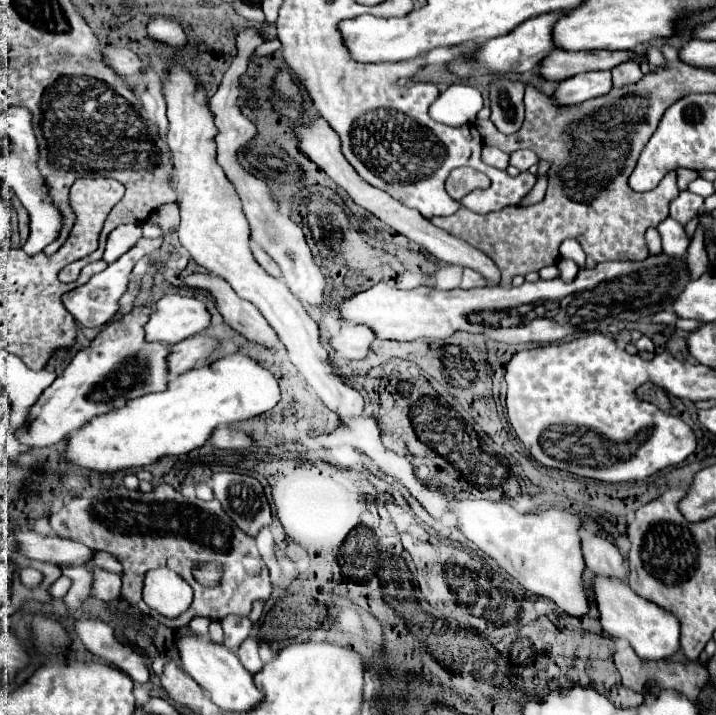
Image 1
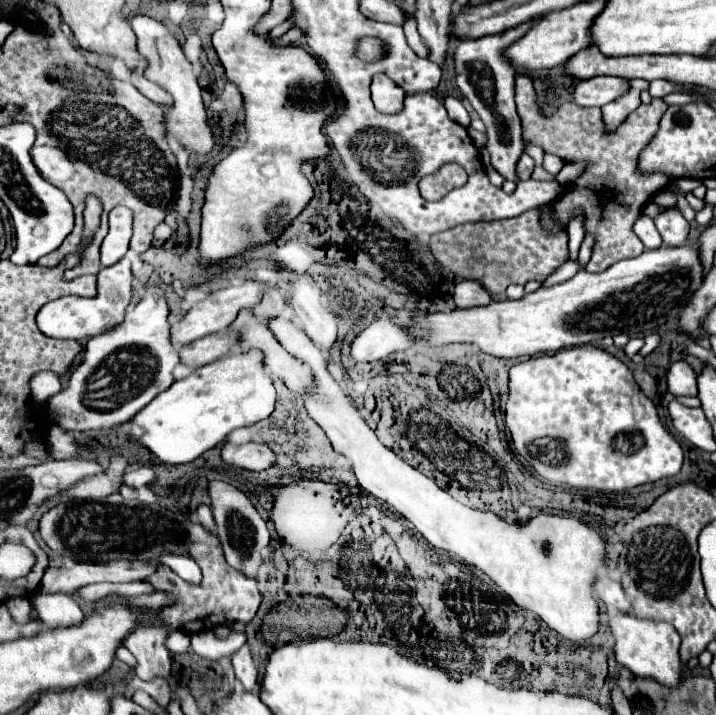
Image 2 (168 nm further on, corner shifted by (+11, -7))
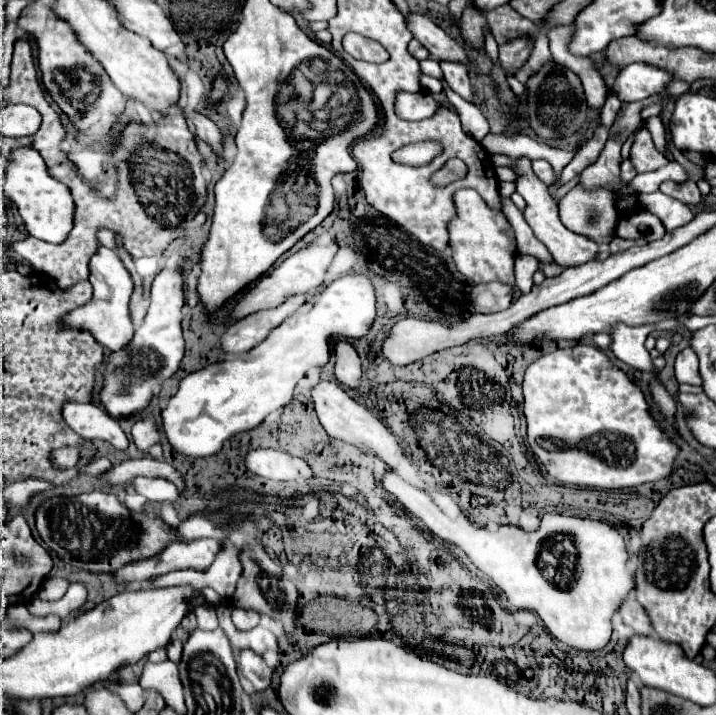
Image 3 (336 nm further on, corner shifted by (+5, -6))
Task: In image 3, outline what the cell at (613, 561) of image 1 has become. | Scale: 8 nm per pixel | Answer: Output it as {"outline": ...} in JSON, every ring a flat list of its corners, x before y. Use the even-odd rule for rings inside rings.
{"outline":[[630,595,626,597,626,601,622,601,622,605,618,607,618,615,622,617,622,621,626,625,630,625,638,635,652,635,652,625,650,619,644,611,644,607]]}

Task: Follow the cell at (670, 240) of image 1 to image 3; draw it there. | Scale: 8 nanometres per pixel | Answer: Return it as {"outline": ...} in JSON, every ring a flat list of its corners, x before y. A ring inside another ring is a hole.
{"outline":[[656,191,656,193,640,193,638,195,638,201,640,201,640,207,654,213,662,225,666,227,666,231,672,231,672,229,678,229,686,223,690,223,694,219,692,211,688,205]]}

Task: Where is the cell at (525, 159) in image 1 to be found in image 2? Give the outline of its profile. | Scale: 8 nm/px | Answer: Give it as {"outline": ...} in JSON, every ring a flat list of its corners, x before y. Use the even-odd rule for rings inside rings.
{"outline":[[522,154,520,162,518,162,518,176,520,180,528,180,534,172,534,160,528,154]]}

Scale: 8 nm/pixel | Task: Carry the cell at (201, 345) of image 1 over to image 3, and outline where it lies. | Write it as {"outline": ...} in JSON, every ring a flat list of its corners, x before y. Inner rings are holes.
{"outline":[[294,295,286,303,276,307,276,309,258,311,254,315,248,315,248,317,236,321,234,325,230,325,226,329,226,333,220,339,222,353,240,355,240,353,250,351,252,347,262,343,268,337,268,333,276,325,280,325,290,313,294,313,304,301,306,301,304,295]]}

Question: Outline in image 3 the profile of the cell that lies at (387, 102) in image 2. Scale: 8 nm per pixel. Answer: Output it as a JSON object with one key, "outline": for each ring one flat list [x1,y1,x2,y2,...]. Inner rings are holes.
{"outline":[[398,91,394,99,394,111,398,117,404,119,426,119,434,115,438,109,438,103,432,99,428,91,418,91,418,93,408,93,408,91]]}

